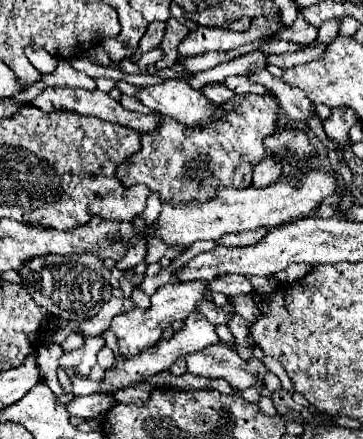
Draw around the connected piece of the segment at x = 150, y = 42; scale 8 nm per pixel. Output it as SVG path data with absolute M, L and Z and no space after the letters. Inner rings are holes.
M153 22L153 24L149 24L145 36L143 36L141 42L139 42L139 48L137 48L133 60L139 60L141 54L145 54L147 50L159 46L159 44L161 44L161 38L163 38L163 32L165 32L165 24L163 24L163 22Z

